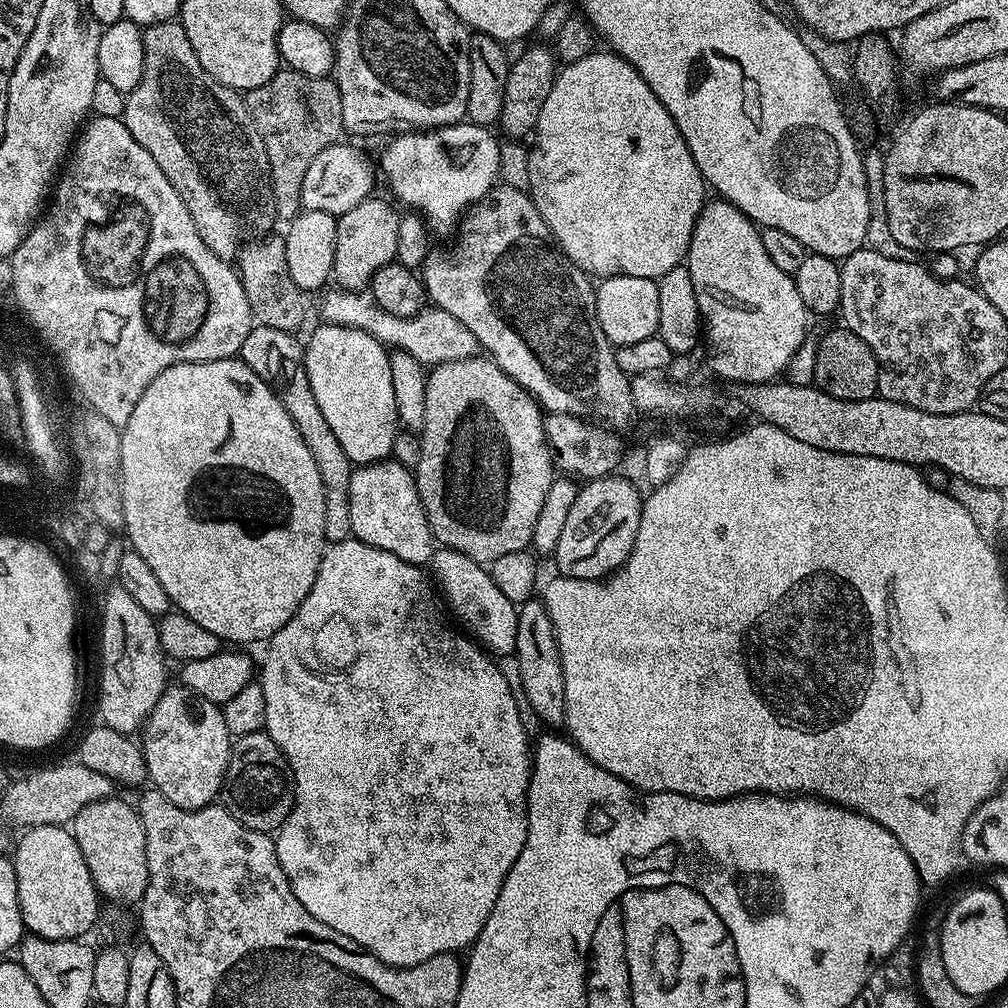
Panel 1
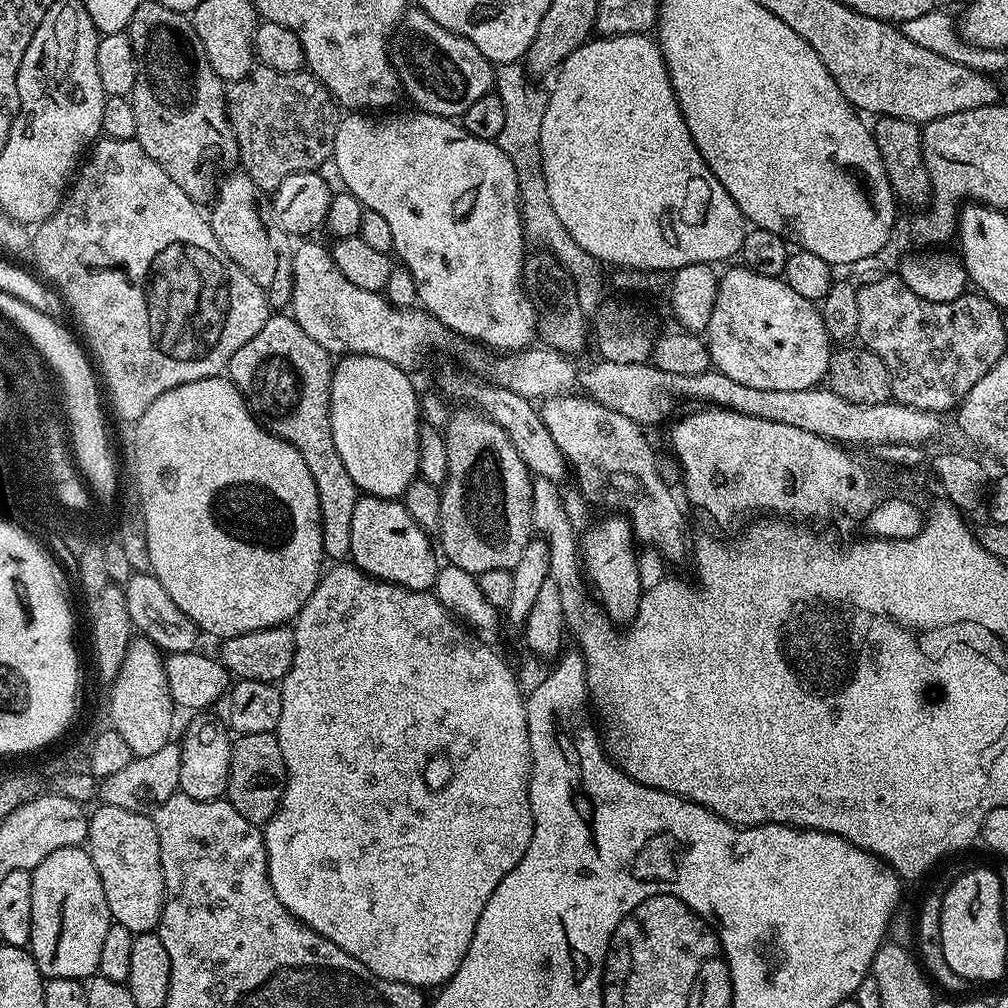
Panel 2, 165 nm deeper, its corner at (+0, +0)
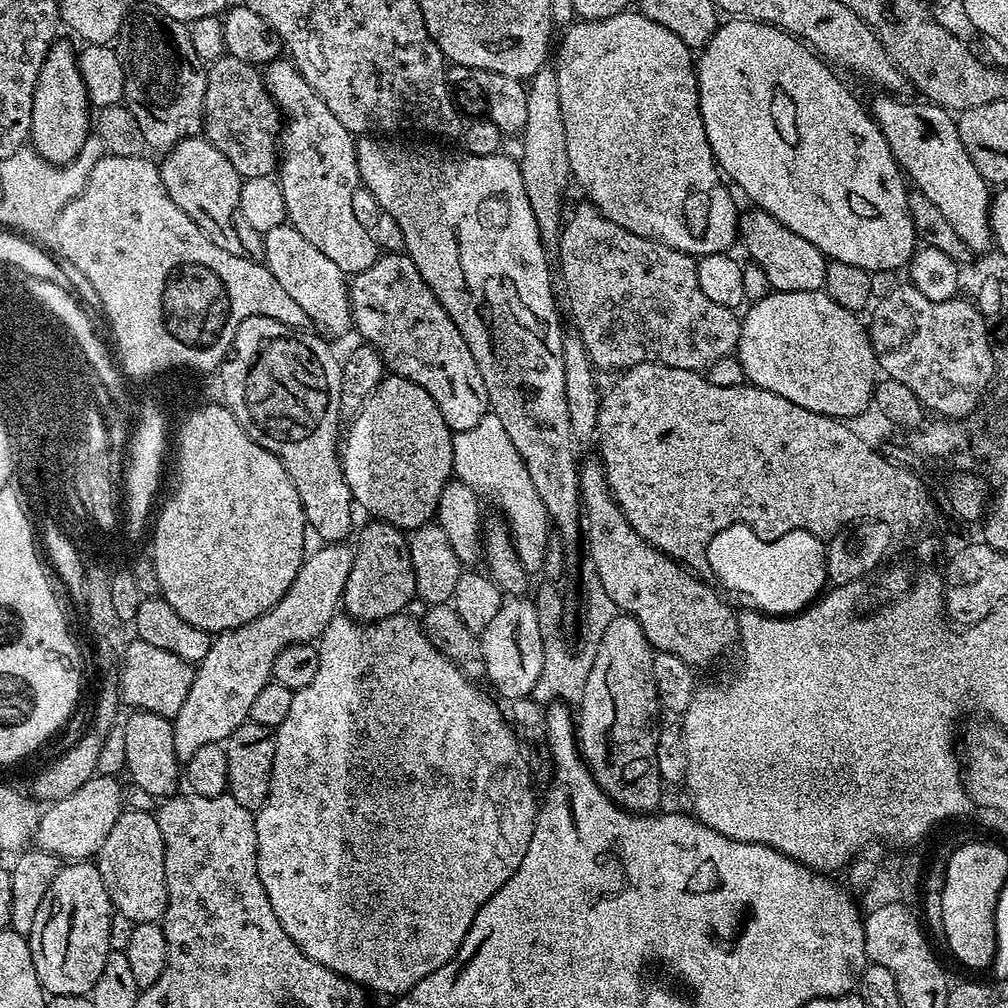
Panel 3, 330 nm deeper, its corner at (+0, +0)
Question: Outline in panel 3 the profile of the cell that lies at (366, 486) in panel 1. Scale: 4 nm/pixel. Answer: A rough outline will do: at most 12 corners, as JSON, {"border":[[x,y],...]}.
{"border":[[373,519],[355,537],[342,608],[401,615],[416,596],[409,537]]}

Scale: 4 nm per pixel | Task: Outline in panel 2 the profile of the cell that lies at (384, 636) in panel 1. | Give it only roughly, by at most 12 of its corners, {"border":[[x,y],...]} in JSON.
{"border":[[325,571],[263,825],[290,915],[448,983],[534,834],[525,693]]}

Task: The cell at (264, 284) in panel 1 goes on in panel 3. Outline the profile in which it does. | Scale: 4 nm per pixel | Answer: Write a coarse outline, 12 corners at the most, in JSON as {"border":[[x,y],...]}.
{"border":[[203,135],[158,164],[174,206],[214,246],[260,260],[242,177]]}

